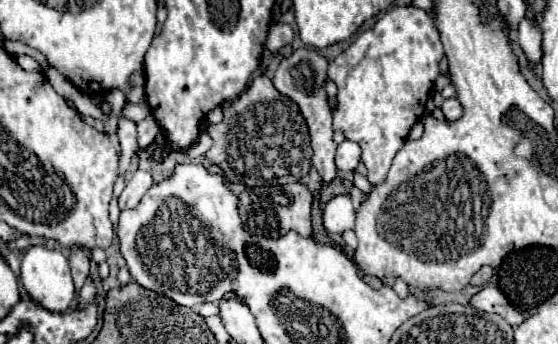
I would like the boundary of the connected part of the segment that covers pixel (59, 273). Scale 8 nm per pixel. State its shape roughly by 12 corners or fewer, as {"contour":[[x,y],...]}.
{"contour":[[31,246],[21,282],[51,312],[75,302],[69,262],[57,248]]}

